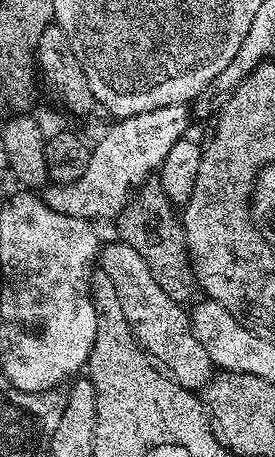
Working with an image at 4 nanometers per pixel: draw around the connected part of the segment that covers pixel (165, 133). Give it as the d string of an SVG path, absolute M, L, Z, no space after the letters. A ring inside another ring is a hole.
M184 104L163 106L159 110L147 110L143 114L118 119L117 124L101 141L92 145L87 170L75 182L53 184L46 187L43 199L51 210L67 214L71 218L98 222L116 218L129 197L160 169L167 150L186 135L189 128L189 111Z

